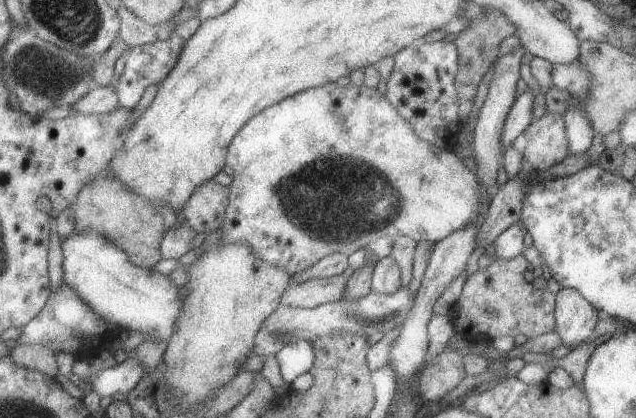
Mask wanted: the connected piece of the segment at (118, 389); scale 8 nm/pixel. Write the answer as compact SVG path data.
M132 352L118 366L107 368L101 373L90 372L91 367L87 362L84 357L75 357L71 373L83 379L88 389L94 390L100 398L114 393L128 393L143 375L140 364Z

